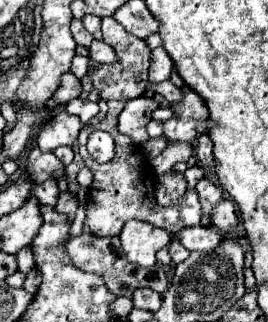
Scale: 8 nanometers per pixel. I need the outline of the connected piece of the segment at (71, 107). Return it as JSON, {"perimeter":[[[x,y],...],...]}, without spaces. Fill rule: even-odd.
{"perimeter":[[[72,99],[66,105],[66,111],[72,115],[78,115],[82,123],[88,123],[98,113],[98,103],[88,101],[88,99]]]}

